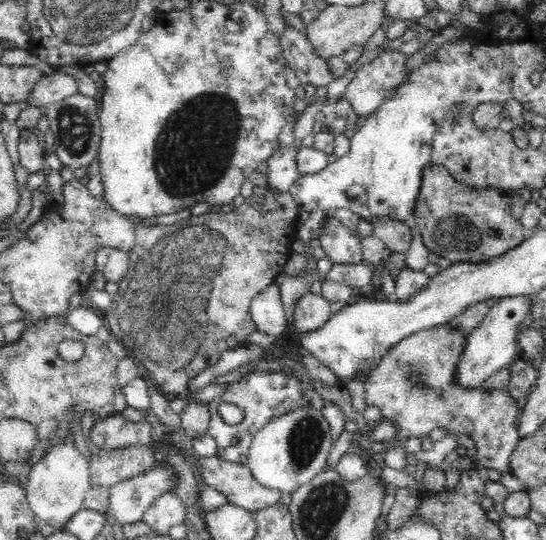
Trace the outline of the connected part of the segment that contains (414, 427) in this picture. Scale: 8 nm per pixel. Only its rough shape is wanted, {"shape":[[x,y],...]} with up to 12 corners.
{"shape":[[436,326],[395,345],[365,376],[366,403],[393,422],[385,465],[438,428],[472,438],[510,471],[522,406],[465,388],[468,335]]}

